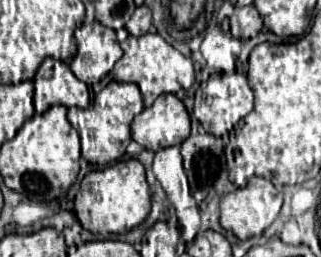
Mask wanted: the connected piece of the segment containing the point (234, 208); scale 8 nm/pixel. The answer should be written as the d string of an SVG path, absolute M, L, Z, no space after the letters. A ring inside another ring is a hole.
M252 177L246 187L236 189L228 195L222 197L220 201L220 225L226 231L232 231L238 239L250 239L258 237L268 229L274 219L278 217L282 207L282 193L272 185L272 181L262 179L262 177Z

